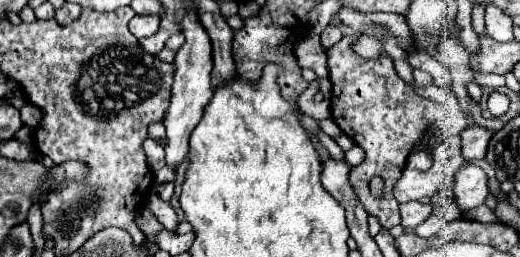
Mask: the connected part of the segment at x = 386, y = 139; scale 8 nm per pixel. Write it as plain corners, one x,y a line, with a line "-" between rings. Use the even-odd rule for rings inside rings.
343,37
339,43
335,43
331,47
331,51
327,53
329,57
329,79
333,83
333,89
331,89
331,117
333,121
341,127
341,131
345,135
349,135
363,151
365,151
365,161
361,165
357,165
355,169
351,169
349,173
349,183
351,187
355,189
359,201
363,203
365,211
369,215
373,215
381,227
389,229
393,225
399,225
399,203
395,201
393,197
393,185
395,181
399,179
403,167
405,167
405,161
411,153
411,149
415,147
415,143
425,135
427,127
431,125
433,117
435,117
435,109
437,109
437,103
431,101
431,99
425,99
425,97
419,97
395,71
393,67
393,61
391,57
381,57
381,59
375,59
375,61
363,61
363,57
359,57
357,53
351,51
351,39
353,37
-
373,177
381,177
383,179
383,195
381,197
375,197
369,189
369,183

